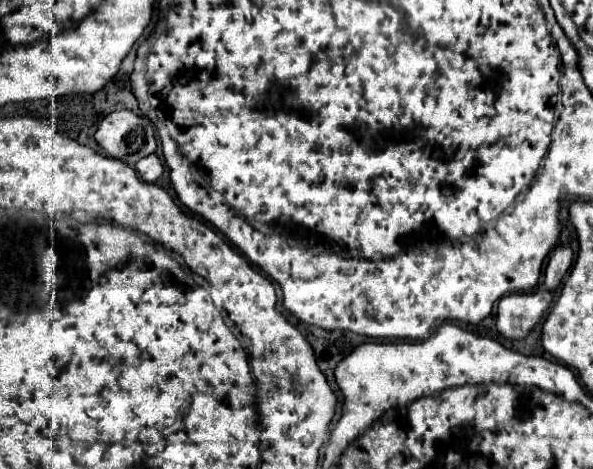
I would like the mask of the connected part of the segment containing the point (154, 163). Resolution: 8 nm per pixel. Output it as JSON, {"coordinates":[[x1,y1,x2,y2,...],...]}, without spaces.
{"coordinates":[[152,154,152,156,146,156,142,158,138,164,136,164,136,170,140,172,140,176,146,180,146,182,156,182,164,168,162,168,162,160,158,154]]}

